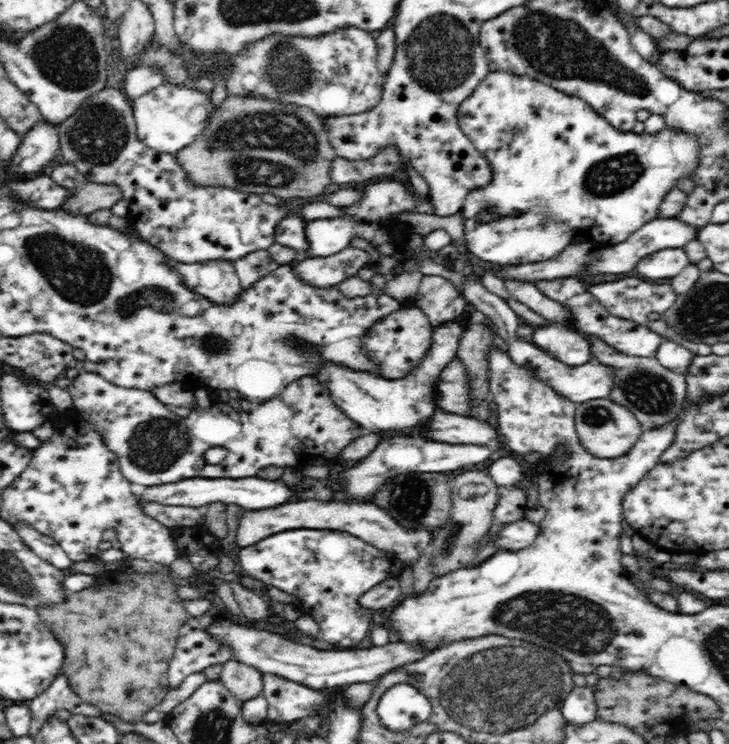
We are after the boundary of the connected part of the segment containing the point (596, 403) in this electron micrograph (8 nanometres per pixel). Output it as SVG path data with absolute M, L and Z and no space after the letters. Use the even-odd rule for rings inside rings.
M606 398L578 404L574 422L576 433L578 433L578 442L592 455L603 459L624 456L644 431L640 421L632 412Z

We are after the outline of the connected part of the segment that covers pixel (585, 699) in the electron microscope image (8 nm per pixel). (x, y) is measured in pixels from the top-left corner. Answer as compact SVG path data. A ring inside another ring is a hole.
M574 687L563 698L561 713L568 723L581 725L597 720L597 706L593 688Z

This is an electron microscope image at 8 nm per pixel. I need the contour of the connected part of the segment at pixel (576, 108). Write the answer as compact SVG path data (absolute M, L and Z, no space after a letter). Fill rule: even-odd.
M500 70L490 71L486 78L474 89L474 92L458 106L458 123L464 135L472 141L478 152L491 166L491 181L486 186L476 187L469 191L462 205L461 214L464 216L463 239L466 240L467 249L472 254L482 260L499 265L525 265L550 260L550 258L559 256L564 248L572 244L591 242L596 246L609 246L624 242L624 238L628 238L632 232L636 232L643 224L657 218L663 196L670 189L676 187L679 178L693 178L695 175L693 170L697 167L699 155L697 138L694 135L688 135L670 128L664 128L657 134L622 132L609 124L602 115L598 114L598 111L594 111L592 106L584 101L583 97L564 93L564 91L534 80L528 75L514 75ZM486 209L494 211L498 218L490 220L490 222L477 220L477 214ZM512 211L516 211L516 216L511 215Z

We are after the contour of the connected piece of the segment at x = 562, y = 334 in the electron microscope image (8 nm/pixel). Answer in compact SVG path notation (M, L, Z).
M560 323L534 329L533 336L528 340L554 355L554 358L563 364L578 367L592 362L590 342L581 332Z

